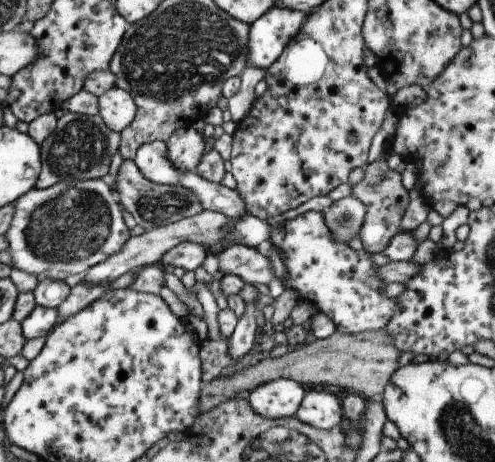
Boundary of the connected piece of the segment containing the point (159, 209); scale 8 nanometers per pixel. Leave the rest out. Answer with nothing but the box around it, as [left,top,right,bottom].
[115,161,203,230]

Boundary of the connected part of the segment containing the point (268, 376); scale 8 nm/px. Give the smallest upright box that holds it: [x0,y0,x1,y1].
[199,329,399,414]

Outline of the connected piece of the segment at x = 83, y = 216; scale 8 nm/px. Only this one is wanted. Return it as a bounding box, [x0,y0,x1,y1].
[4,179,130,276]

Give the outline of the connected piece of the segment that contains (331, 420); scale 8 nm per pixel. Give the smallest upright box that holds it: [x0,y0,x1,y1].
[294,389,344,430]

